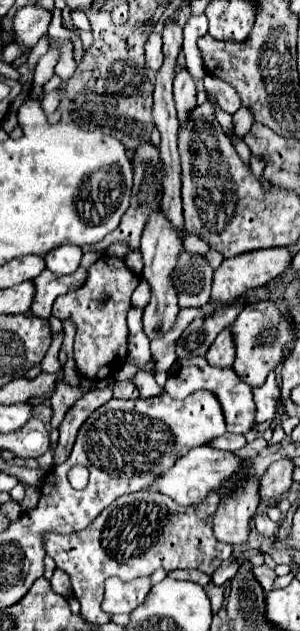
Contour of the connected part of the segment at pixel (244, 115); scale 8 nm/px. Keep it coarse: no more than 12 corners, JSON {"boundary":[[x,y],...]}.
{"boundary":[[246,107],[234,113],[232,133],[226,133],[244,139],[250,131],[254,119]]}

